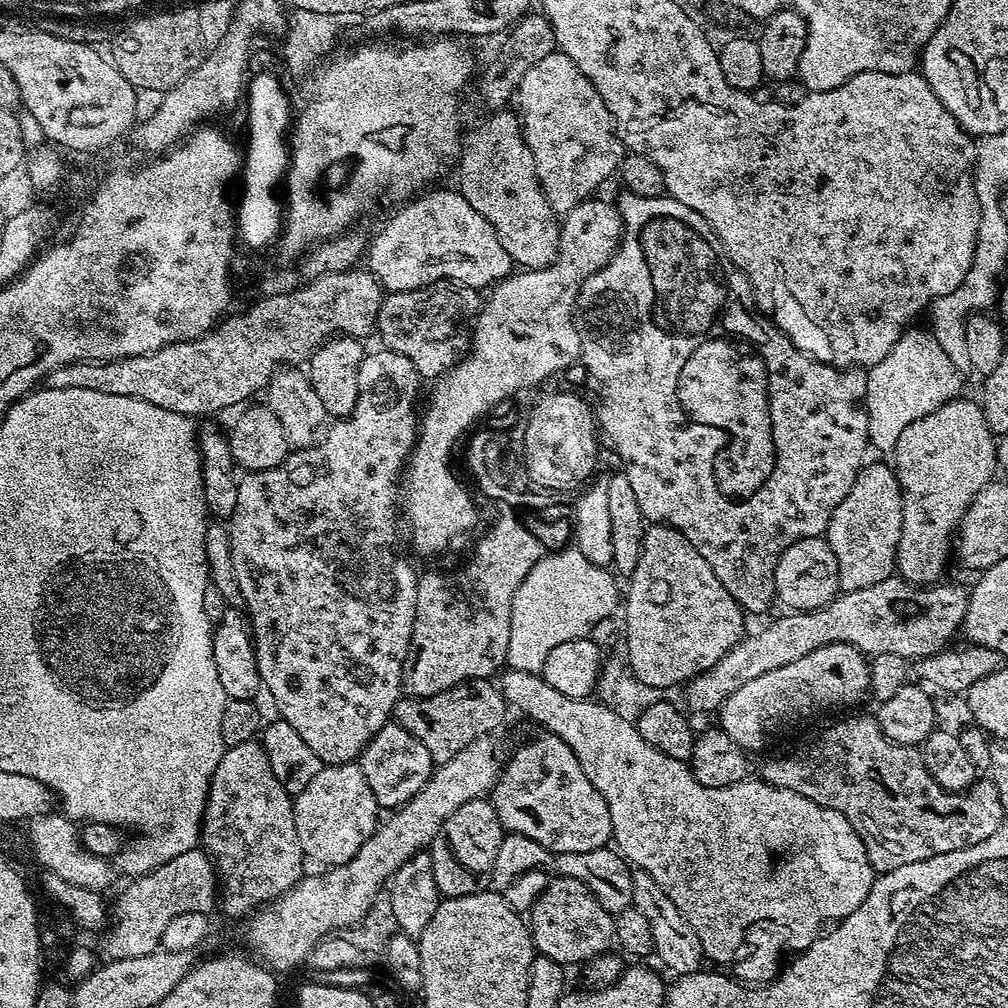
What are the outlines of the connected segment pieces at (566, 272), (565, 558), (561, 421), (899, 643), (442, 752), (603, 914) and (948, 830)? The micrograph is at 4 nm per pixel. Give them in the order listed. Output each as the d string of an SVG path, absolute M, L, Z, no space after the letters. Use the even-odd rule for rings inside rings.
M600 200L596 204L596 216L583 220L580 214L572 214L561 223L560 254L550 266L513 271L487 289L488 297L483 297L474 317L476 333L473 336L471 333L470 351L461 355L447 372L435 377L433 384L436 385L428 396L428 409L425 412L423 409L418 420L416 445L413 446L402 473L402 488L403 491L404 488L408 491L402 496L402 516L403 519L404 516L408 519L408 528L412 531L412 548L418 555L432 556L435 552L450 547L459 536L466 535L475 526L476 504L472 501L473 493L464 489L463 482L452 473L452 464L448 461L456 443L460 439L461 443L473 425L487 416L495 404L511 401L515 392L520 392L531 384L540 384L559 368L568 368L579 361L580 330L574 323L576 294L580 291L580 283L608 263L609 258L616 253L621 236L622 221L617 205Z
M564 546L552 551L540 557L514 594L510 614L510 650L506 661L508 668L543 673L546 657L550 650L554 650L554 646L562 646L562 642L588 636L591 628L602 623L615 610L616 603L617 608L621 603L621 589L620 592L616 589L617 577L608 568L592 564L575 546Z
M570 392L544 395L527 412L524 424L524 465L532 484L538 485L543 491L579 489L597 471L598 442L595 413L580 397Z
M899 574L887 576L882 582L874 582L868 588L853 588L844 590L831 600L826 606L816 608L812 612L789 611L788 616L780 616L773 624L765 626L761 632L745 635L733 648L724 655L714 666L698 676L693 676L687 681L683 689L684 700L696 712L715 713L738 690L738 686L746 686L750 678L759 678L769 670L778 670L778 666L786 666L790 662L798 662L810 650L816 650L818 646L826 644L849 644L867 654L869 657L878 654L898 654L903 660L915 662L921 656L932 656L936 652L942 652L953 643L952 635L961 631L968 605L967 587L960 584L944 584L937 582L927 586L912 584Z
M491 679L468 680L433 696L401 695L392 711L392 720L402 726L402 730L414 734L414 738L426 746L430 758L437 765L442 765L450 762L454 754L466 750L470 742L495 733L495 728L504 720L504 708L506 709L504 695Z
M556 876L548 881L530 909L530 931L535 951L565 966L583 965L613 947L612 918L578 878ZM532 916L532 920L531 920ZM609 947L609 948L608 948Z
M875 715L848 716L832 724L809 748L793 756L776 756L761 766L759 779L786 790L794 790L824 808L838 810L854 826L866 846L872 871L889 872L910 862L922 862L938 854L950 854L986 842L998 826L1006 823L1002 810L1002 798L998 798L998 786L991 778L977 779L962 792L948 792L938 782L930 779L924 768L924 754L919 747L890 742L882 734Z

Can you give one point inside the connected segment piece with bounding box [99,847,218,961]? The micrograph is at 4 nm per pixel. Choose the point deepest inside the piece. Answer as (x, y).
(189, 883)

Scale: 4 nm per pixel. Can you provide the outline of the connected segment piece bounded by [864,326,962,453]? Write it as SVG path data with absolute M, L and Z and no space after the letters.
M916 327L905 330L898 342L894 342L890 354L867 369L864 404L868 408L868 434L871 447L880 452L891 453L898 438L902 438L902 430L906 430L910 422L934 414L934 410L961 395L962 373L950 362L949 355L938 346L931 332Z

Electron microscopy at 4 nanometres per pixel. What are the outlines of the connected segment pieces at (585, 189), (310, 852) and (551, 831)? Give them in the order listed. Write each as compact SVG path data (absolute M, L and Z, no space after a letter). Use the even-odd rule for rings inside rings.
M562 51L551 52L542 58L542 62L530 66L526 70L526 78L522 78L520 87L516 89L515 99L520 100L518 115L522 121L524 129L524 139L530 151L534 154L534 166L536 167L536 177L540 180L540 188L546 194L550 206L558 214L572 214L576 208L608 175L615 173L619 169L620 161L626 155L626 149L616 137L616 125L610 114L606 110L606 104L594 90L594 86L566 58Z
M359 763L330 764L314 774L314 782L294 798L294 826L298 826L298 842L305 857L320 866L348 864L364 842L376 833L378 805L370 782L362 774Z
M541 731L503 765L490 799L505 833L522 834L542 842L554 854L598 850L612 840L612 823L606 798L586 778L578 758L562 738Z

